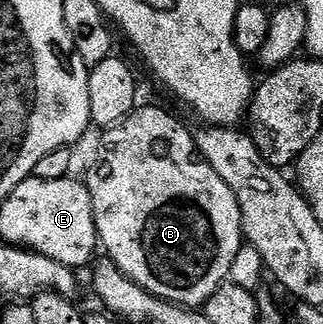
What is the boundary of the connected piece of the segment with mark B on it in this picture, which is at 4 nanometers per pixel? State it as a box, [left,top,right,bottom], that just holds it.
[84,105,244,307]

